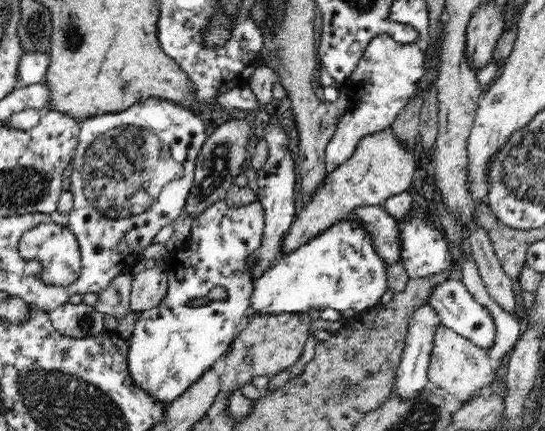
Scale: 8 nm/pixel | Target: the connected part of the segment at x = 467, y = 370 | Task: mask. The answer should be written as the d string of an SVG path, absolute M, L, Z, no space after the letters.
M440 324L434 327L436 330L432 334L432 352L430 352L428 372L428 379L431 382L436 382L444 390L448 390L454 398L464 402L470 398L470 394L474 394L476 390L496 380L488 349L474 344L447 326Z

